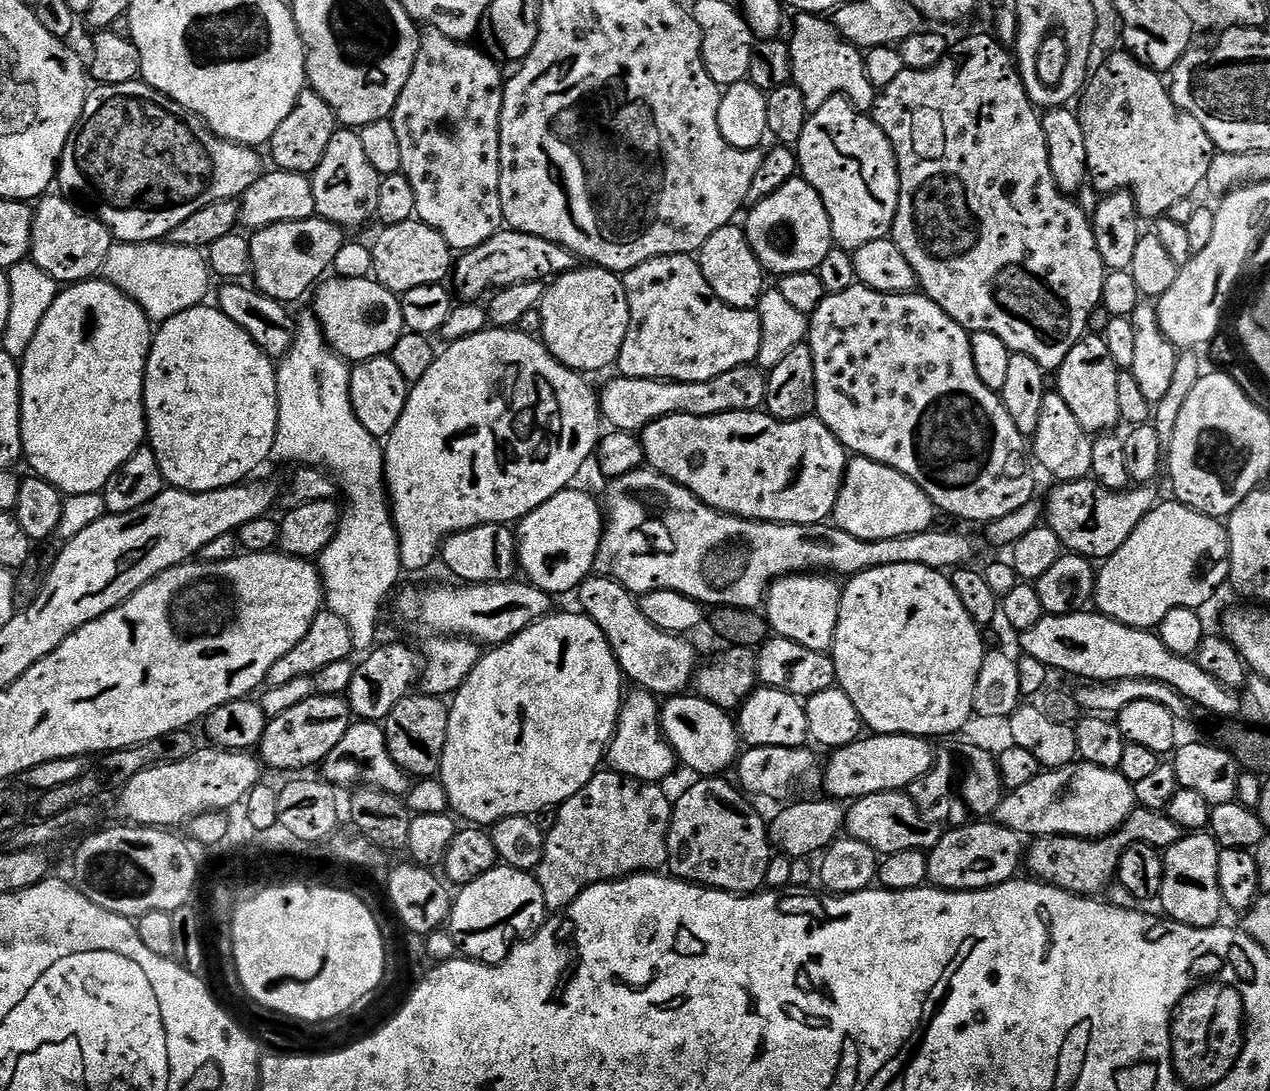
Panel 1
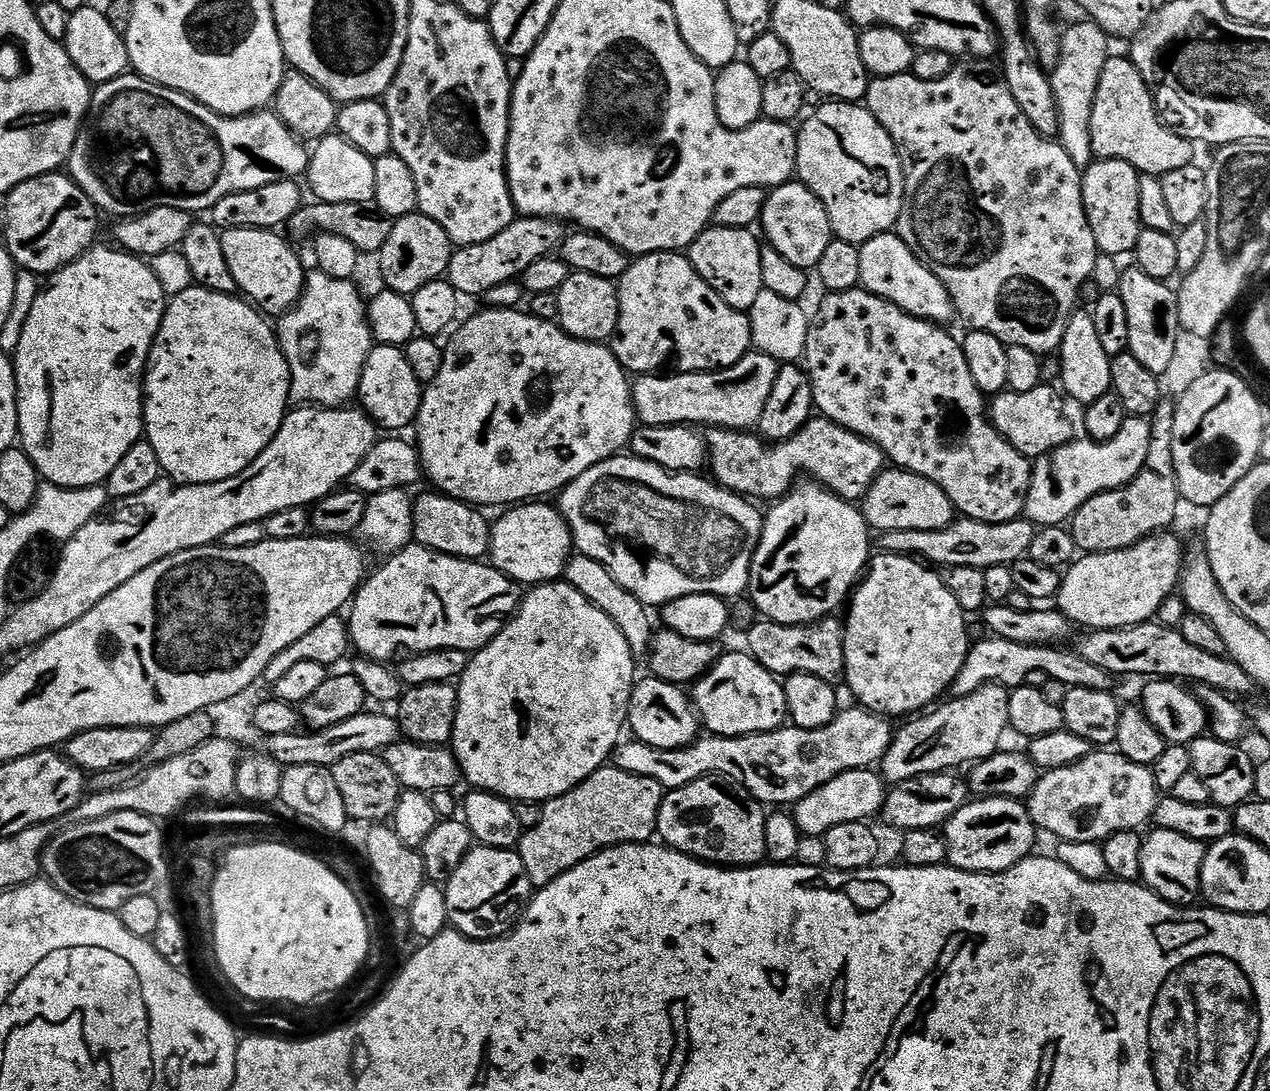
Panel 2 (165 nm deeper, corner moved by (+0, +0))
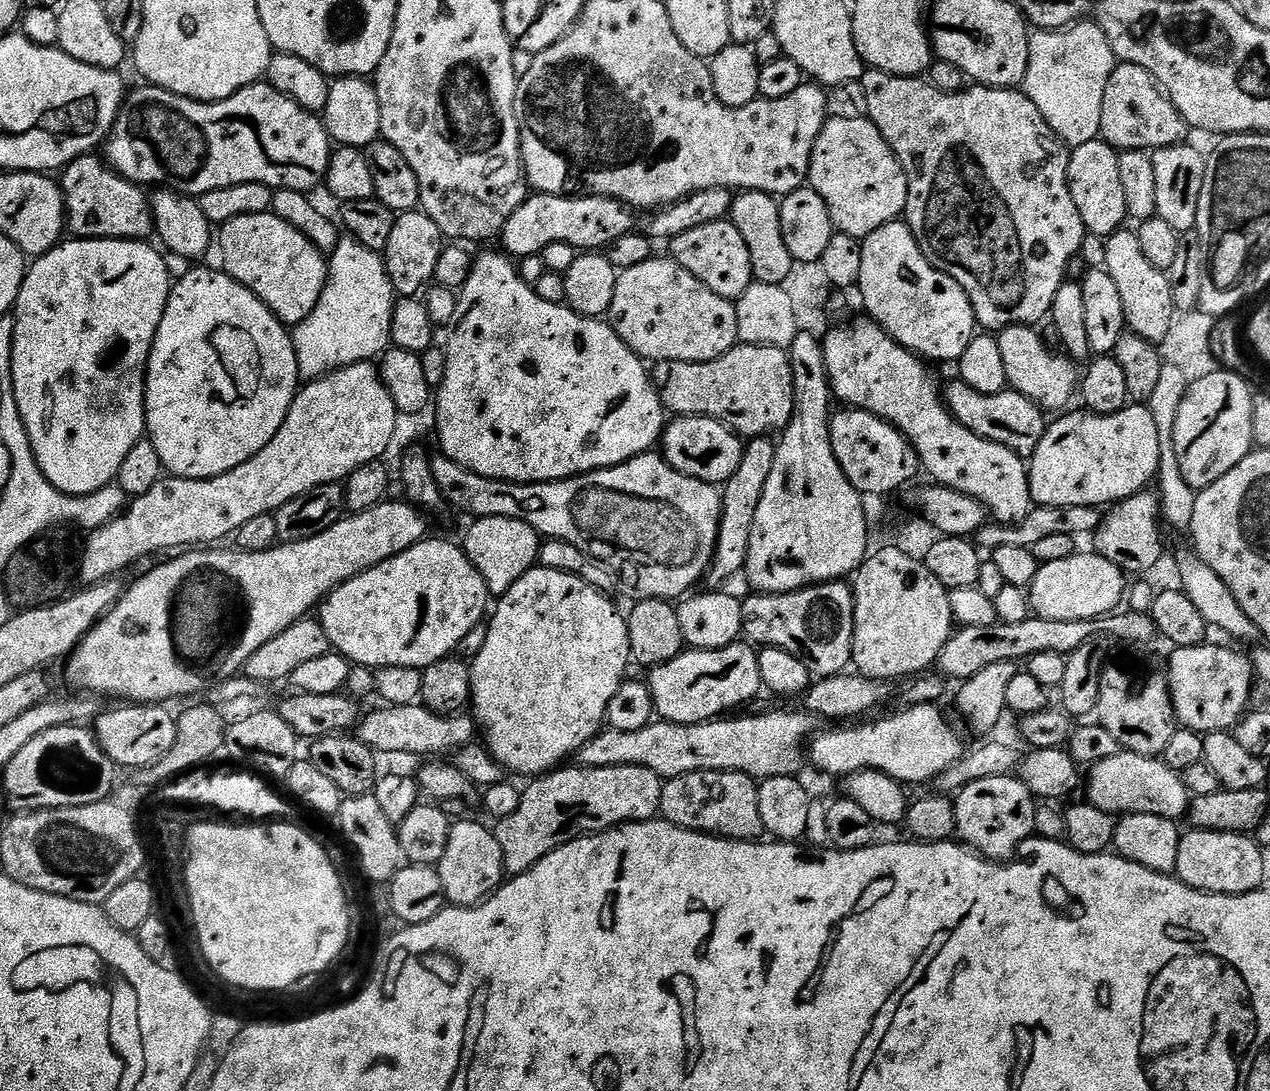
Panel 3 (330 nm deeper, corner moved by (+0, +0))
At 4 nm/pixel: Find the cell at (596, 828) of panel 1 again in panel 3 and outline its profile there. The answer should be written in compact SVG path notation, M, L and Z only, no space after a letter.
M561 766L543 776L535 777L532 784L520 793L520 801L509 816L499 817L494 843L499 846L499 859L502 868L509 877L530 870L546 854L550 854L558 846L579 836L590 836L593 832L604 832L608 828L617 828L619 824L633 824L643 820L651 820L659 813L660 799L664 789L664 780L654 770L646 770L646 766L602 766L601 768L585 768Z

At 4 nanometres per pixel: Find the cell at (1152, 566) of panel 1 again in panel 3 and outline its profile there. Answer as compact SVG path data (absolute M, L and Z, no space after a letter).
M1073 554L1041 563L1030 586L1033 613L1042 619L1097 620L1115 613L1126 596L1126 573L1104 556Z

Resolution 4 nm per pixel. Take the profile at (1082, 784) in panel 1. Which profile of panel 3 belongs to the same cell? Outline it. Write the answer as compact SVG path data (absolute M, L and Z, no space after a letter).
M1121 750L1091 765L1086 776L1087 799L1103 812L1113 814L1158 814L1179 821L1188 811L1190 793L1183 775L1164 764L1163 759Z

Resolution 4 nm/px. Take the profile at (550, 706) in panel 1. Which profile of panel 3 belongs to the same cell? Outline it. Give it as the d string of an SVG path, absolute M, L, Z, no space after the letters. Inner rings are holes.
M535 566L495 601L492 621L491 616L487 621L484 645L470 660L470 704L476 707L477 717L501 716L501 720L485 728L483 725L482 732L488 735L487 743L492 755L505 769L512 771L513 768L527 778L543 776L561 767L567 756L575 757L580 748L605 727L608 707L618 694L620 685L625 683L624 671L632 656L625 613L612 605L612 599L611 595L582 582L582 578L574 574ZM515 716L520 716L520 740L524 744L518 745L516 752L508 752L512 748L512 735L516 732Z

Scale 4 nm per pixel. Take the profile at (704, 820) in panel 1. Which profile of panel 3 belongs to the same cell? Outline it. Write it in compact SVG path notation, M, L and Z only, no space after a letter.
M706 770L664 780L659 815L686 830L720 836L724 840L755 840L765 835L762 810L758 810L757 781L744 772Z

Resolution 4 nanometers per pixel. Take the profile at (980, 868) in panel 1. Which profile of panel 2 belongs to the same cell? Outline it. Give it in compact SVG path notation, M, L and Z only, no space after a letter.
M990 796L961 803L958 811L943 825L942 835L948 843L947 863L953 869L973 874L1008 874L1027 861L1024 859L1036 844L1038 829L1028 813L1027 803L1010 796Z

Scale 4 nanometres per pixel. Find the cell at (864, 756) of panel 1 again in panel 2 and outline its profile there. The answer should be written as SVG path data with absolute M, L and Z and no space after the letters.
M987 684L974 694L945 699L939 706L911 719L901 732L899 729L893 735L890 750L882 761L883 779L893 780L893 785L900 786L933 772L956 770L952 768L959 764L972 766L992 756L997 751L1002 730L1009 725L1009 695L1005 685Z

